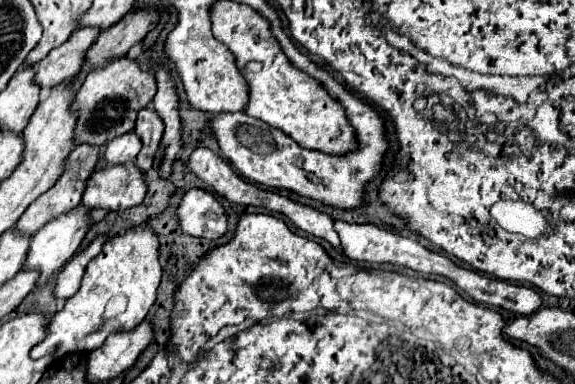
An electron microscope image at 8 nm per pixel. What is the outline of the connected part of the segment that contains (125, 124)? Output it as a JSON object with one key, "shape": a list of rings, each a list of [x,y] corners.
{"shape":[[[120,58],[104,68],[98,68],[90,72],[80,90],[76,92],[76,100],[72,104],[72,112],[78,114],[72,142],[78,144],[90,144],[94,148],[104,148],[110,140],[116,136],[122,136],[130,130],[134,130],[136,116],[156,94],[156,80],[152,72],[140,70],[140,66],[130,58]]]}

